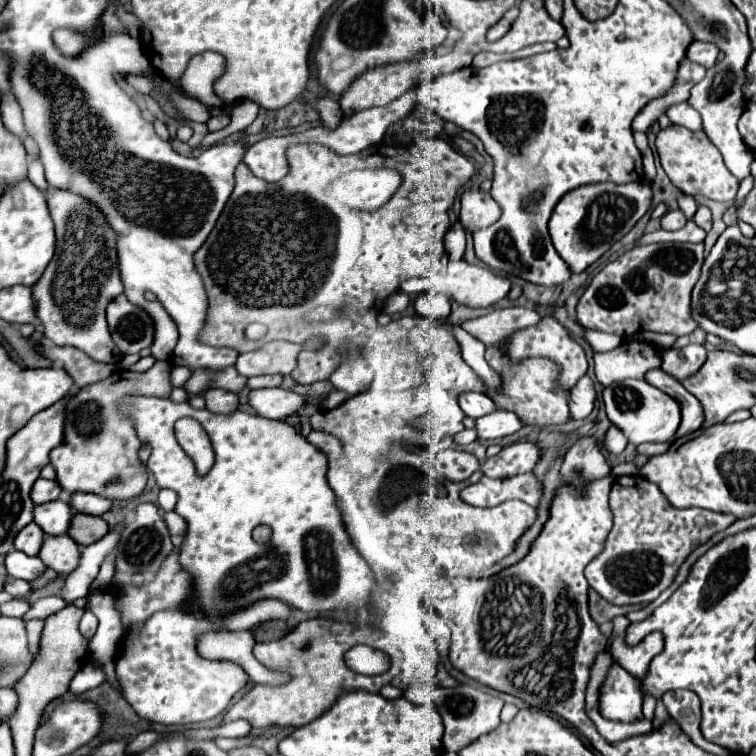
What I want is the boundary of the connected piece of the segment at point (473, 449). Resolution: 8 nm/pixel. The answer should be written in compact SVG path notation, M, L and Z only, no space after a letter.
M476 441L476 443L470 443L470 445L462 445L460 449L472 453L472 455L476 455L476 459L478 459L480 463L486 461L486 447L484 447L482 443L478 443L478 441Z

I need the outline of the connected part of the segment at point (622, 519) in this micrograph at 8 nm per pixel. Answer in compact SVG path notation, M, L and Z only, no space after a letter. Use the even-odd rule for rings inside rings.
M618 477L612 485L610 509L614 513L614 527L606 539L604 551L588 565L586 579L596 593L614 605L654 601L672 585L680 565L696 547L736 521L734 515L698 507L678 509L666 499L660 487L644 477Z

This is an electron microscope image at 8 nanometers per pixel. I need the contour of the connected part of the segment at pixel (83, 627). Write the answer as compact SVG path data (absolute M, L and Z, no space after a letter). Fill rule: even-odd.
M86 607L86 613L84 613L82 621L80 621L80 633L84 635L84 639L92 639L96 635L96 629L98 629L98 619Z

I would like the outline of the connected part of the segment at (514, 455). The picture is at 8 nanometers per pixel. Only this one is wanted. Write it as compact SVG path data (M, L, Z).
M514 443L504 447L498 455L490 457L482 471L486 477L504 479L518 473L528 473L540 461L540 447L536 443Z

